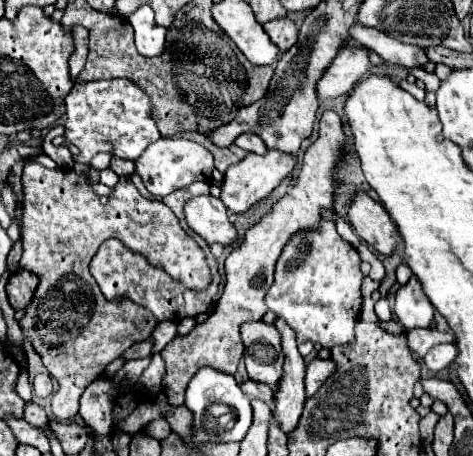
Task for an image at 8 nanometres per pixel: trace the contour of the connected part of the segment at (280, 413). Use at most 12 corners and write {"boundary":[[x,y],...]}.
{"boundary":[[282,320],[282,382],[272,416],[290,434],[306,402],[304,360],[294,330]]}

